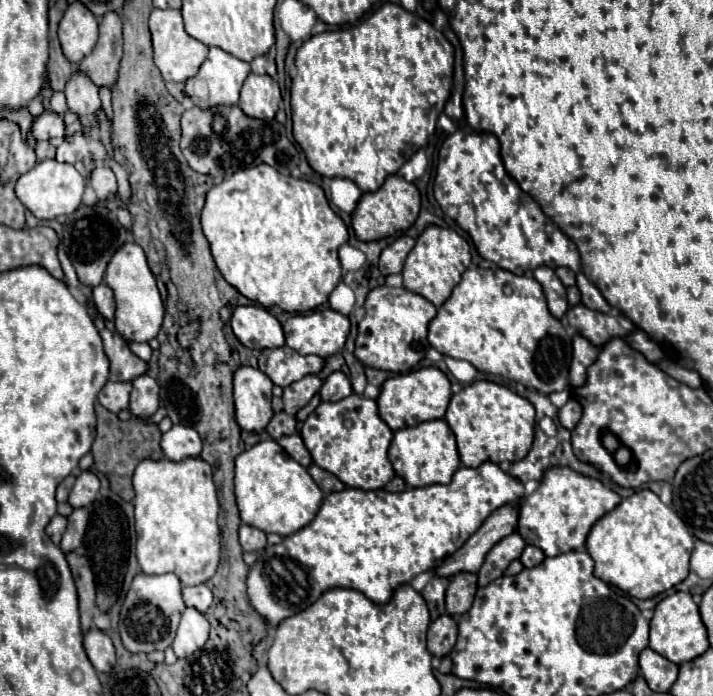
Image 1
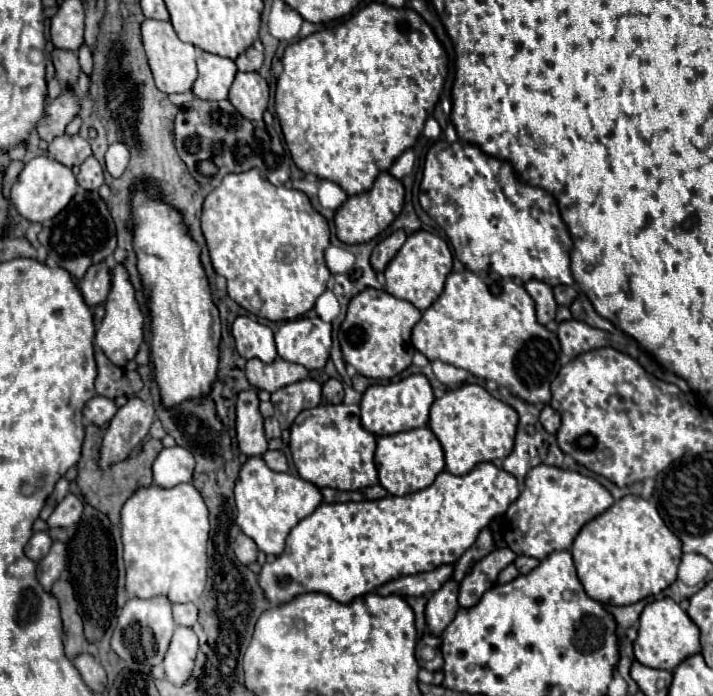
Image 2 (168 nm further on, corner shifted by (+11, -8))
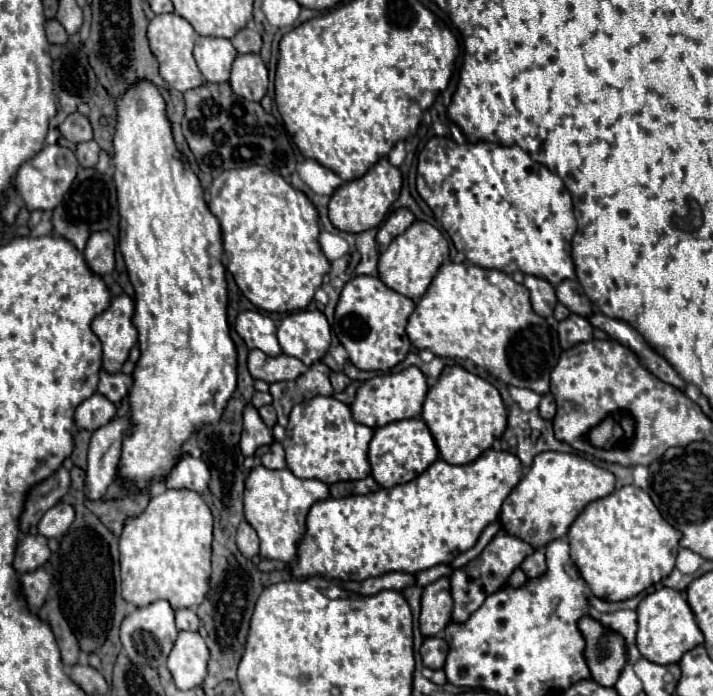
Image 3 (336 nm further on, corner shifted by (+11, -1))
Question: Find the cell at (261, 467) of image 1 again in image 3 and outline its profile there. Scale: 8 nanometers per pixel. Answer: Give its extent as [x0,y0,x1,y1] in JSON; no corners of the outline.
[245,465,329,561]

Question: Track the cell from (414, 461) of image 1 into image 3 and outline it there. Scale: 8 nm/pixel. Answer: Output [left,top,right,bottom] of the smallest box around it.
[369,417,439,489]

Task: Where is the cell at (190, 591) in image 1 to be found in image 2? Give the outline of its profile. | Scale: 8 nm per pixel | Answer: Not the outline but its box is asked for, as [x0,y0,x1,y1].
[173,604,197,628]

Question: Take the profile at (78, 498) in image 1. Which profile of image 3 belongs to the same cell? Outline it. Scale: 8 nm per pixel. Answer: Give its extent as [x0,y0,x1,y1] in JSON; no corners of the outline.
[37,501,75,539]

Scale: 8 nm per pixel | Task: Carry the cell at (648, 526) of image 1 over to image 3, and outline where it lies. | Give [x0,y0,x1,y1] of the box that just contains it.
[567,485,681,601]

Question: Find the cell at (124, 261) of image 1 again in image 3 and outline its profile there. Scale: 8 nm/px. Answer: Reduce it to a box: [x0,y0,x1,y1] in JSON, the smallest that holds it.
[91,295,139,373]

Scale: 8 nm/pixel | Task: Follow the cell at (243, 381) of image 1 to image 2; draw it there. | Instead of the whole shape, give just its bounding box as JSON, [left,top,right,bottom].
[237,390,267,456]

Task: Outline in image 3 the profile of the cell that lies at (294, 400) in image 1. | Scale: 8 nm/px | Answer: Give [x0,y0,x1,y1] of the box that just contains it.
[269,361,333,425]

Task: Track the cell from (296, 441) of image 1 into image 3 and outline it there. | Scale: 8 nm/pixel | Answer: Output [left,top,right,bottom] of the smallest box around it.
[263,443,287,469]

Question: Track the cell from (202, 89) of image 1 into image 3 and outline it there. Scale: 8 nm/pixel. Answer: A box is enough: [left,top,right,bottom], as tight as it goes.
[193,37,237,83]

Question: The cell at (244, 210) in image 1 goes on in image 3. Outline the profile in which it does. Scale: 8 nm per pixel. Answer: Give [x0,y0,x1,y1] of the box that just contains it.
[209,165,331,311]

